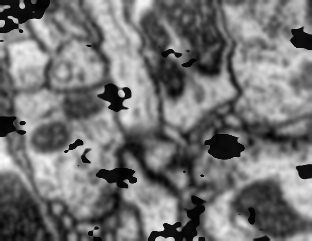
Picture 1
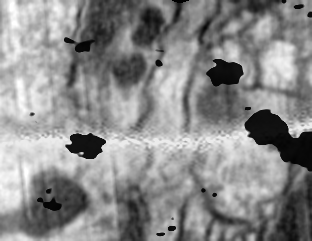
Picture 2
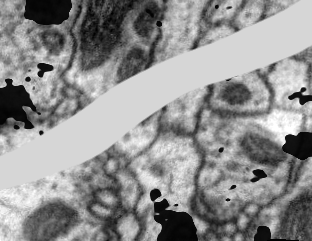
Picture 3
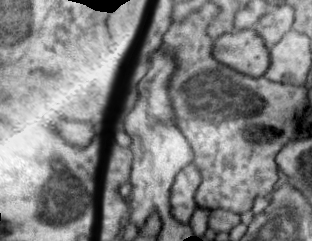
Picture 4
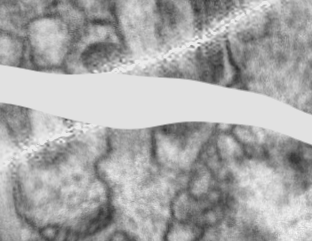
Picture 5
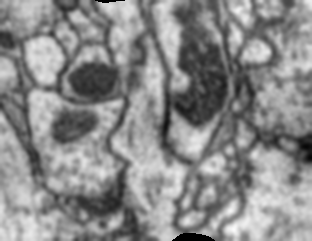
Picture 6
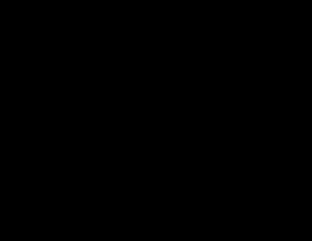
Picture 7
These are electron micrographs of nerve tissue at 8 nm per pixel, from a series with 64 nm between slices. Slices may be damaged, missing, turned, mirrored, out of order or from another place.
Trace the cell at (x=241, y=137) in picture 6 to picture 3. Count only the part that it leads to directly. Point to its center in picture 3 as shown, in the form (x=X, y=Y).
(x=69, y=105)

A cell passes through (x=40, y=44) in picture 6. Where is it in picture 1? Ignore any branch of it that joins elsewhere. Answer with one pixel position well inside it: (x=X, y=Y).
(x=27, y=60)

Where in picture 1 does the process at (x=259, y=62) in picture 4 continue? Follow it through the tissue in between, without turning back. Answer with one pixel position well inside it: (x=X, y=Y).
(x=78, y=65)

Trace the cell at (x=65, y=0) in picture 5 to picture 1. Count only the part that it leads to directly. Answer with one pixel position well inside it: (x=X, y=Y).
(x=50, y=37)

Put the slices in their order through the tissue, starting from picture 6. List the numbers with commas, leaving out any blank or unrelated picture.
6, 5, 3, 1, 2, 4

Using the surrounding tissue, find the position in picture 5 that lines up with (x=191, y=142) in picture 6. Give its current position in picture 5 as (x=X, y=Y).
(x=179, y=165)

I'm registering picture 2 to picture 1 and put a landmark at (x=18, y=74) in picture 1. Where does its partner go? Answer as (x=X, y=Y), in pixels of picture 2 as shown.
(x=283, y=74)

